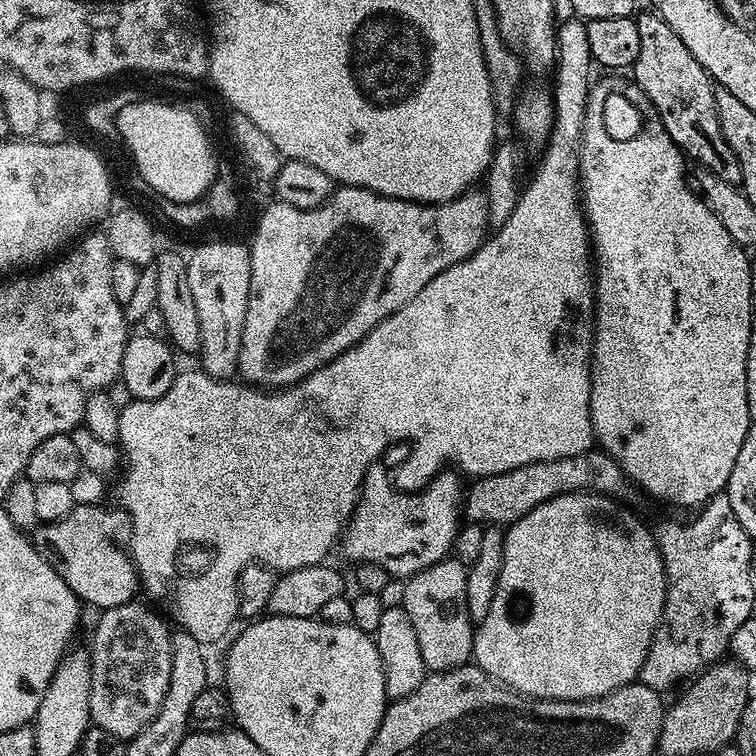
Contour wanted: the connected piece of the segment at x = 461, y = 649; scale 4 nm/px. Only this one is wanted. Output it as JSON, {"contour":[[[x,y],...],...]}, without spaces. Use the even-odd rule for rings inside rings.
{"contour":[[[445,558],[434,566],[407,577],[405,584],[408,585],[404,588],[402,606],[406,614],[410,614],[410,622],[414,622],[414,634],[418,634],[418,650],[422,650],[422,662],[428,667],[429,673],[453,672],[473,659],[474,621],[468,613],[466,602],[467,581],[468,568],[455,558]]]}

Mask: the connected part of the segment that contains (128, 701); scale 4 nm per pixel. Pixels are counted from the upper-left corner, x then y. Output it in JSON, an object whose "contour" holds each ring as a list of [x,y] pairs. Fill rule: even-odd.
{"contour":[[[136,603],[105,608],[99,613],[90,661],[92,724],[125,742],[136,737],[158,714],[168,693],[172,665],[169,621],[146,605]]]}

